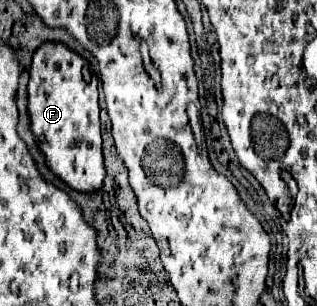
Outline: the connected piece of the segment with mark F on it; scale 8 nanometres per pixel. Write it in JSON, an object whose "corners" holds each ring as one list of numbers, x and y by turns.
{"corners":[[43,43,31,63,29,83,27,83,27,113,31,121,31,133,39,143,39,149,45,157,45,165,71,189,79,193,97,193,103,187,105,165,101,153,101,123,99,123,99,101,97,101,97,79,95,75,87,83,83,79,83,67,87,61,73,53,63,43]]}

